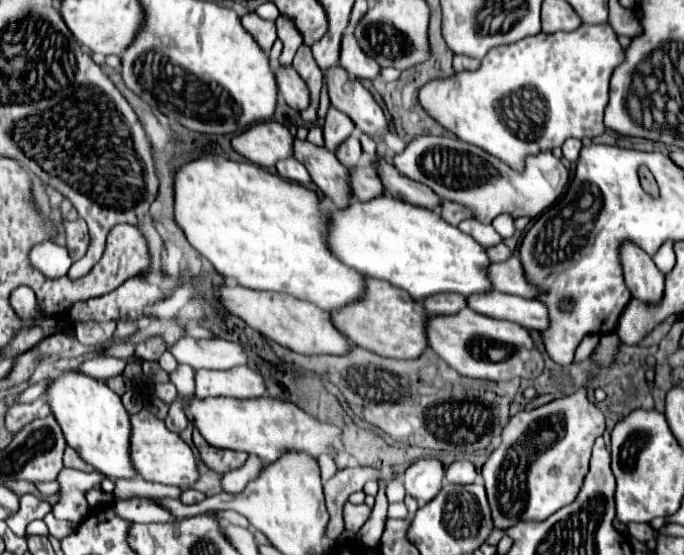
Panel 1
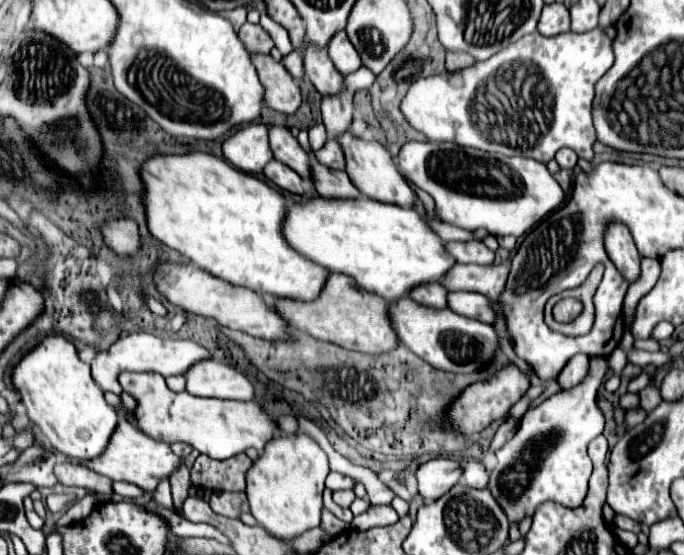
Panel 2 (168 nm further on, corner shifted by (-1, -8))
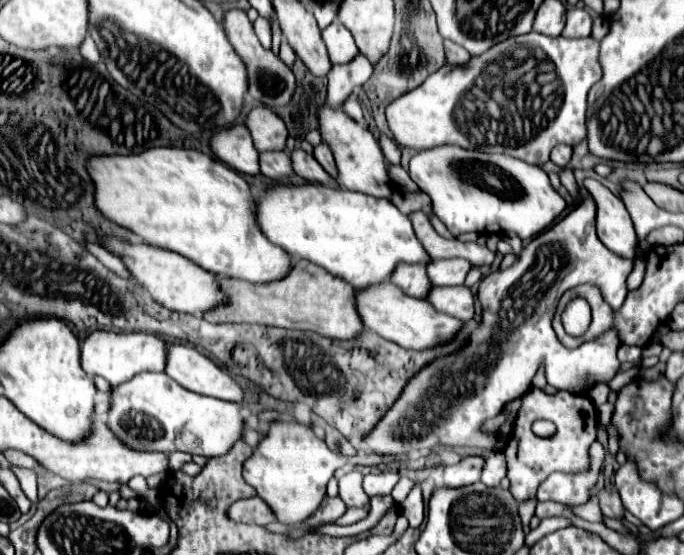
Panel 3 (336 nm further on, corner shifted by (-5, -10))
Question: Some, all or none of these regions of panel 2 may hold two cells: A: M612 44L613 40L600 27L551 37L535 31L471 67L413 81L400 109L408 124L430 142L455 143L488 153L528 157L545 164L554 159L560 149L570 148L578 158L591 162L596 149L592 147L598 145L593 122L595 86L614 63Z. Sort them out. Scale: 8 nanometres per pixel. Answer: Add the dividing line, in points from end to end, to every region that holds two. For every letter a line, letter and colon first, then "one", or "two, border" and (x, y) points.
A: one

